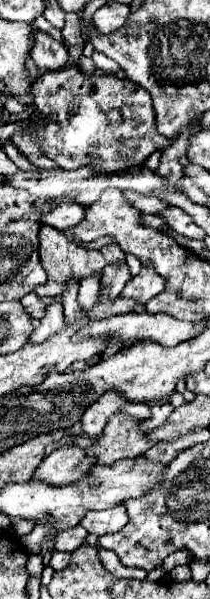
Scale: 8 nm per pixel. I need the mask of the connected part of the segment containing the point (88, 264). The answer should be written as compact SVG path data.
M43 225L41 231L39 231L39 259L41 259L41 265L47 273L47 283L39 285L35 289L35 293L39 297L55 297L55 295L61 295L65 291L65 283L69 277L87 277L87 275L93 275L93 273L101 273L105 265L111 265L111 263L117 263L121 265L125 261L125 253L121 249L117 249L117 245L107 245L103 249L85 249L85 247L79 247L75 243L71 243L61 231L49 227L49 225Z

